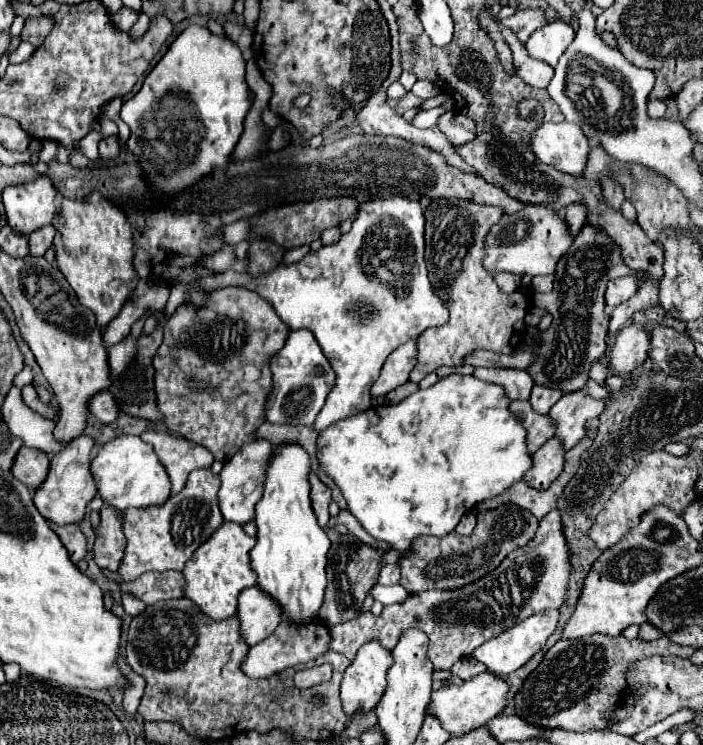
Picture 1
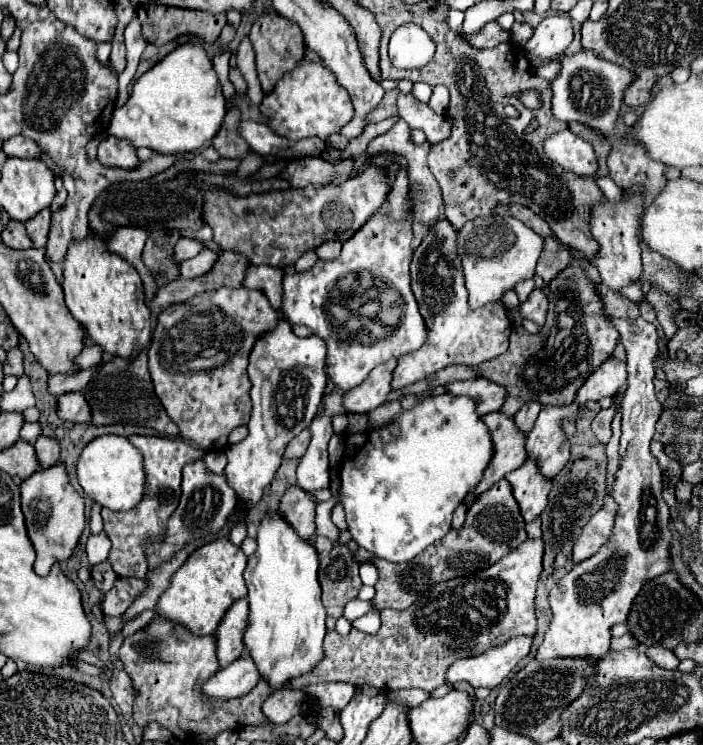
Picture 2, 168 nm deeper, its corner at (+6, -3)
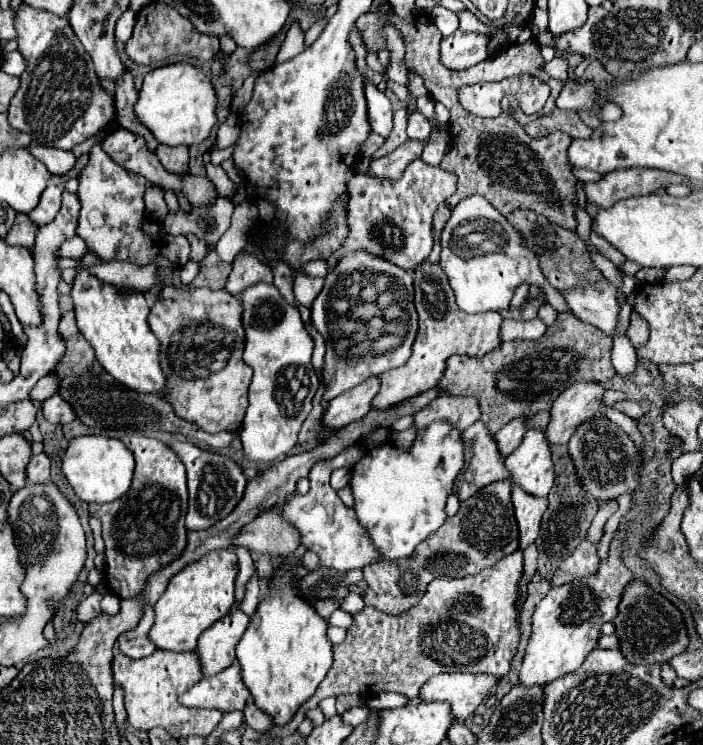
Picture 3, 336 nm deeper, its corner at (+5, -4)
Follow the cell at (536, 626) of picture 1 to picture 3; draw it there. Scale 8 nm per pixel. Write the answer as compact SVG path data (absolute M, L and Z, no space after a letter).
M441 673L431 677L421 687L421 701L447 701L451 705L453 721L469 719L487 697L489 689L497 683L493 675L469 675L469 673Z

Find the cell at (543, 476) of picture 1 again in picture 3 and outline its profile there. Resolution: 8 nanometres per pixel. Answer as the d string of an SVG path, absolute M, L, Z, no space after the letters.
M513 489L513 507L515 507L515 519L519 527L519 551L523 551L527 545L531 545L539 533L541 517L547 509L545 497L533 497L527 495L523 489Z

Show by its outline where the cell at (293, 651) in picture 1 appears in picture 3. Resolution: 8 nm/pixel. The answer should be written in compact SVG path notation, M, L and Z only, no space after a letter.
M231 665L229 669L195 683L179 701L185 707L211 707L229 713L243 711L249 697L249 689L241 681L239 665Z

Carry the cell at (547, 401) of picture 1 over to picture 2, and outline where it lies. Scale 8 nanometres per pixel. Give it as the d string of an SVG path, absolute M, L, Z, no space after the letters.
M536 402L524 404L524 408L520 408L520 412L516 412L516 416L514 416L516 426L518 426L522 432L530 432L530 428L534 426L536 416L540 414L540 410L542 410L542 404L536 404Z

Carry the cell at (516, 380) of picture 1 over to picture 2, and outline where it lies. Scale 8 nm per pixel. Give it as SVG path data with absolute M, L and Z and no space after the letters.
M474 378L474 380L464 380L464 382L452 382L448 384L448 392L452 394L462 394L462 396L472 396L478 402L478 414L488 414L500 410L500 404L504 404L504 388L500 384L492 384L492 380L484 378Z

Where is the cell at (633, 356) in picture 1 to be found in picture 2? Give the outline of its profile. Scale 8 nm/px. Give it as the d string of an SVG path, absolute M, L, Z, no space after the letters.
M610 356L588 380L576 394L576 402L580 402L580 410L584 410L584 404L588 400L600 400L604 396L614 396L622 384L626 384L628 372L626 372L626 362Z

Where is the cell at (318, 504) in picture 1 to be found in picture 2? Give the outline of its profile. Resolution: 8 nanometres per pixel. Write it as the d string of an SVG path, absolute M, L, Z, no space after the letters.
M290 486L286 490L280 512L302 538L310 538L316 532L316 498L310 492L300 490L300 486Z

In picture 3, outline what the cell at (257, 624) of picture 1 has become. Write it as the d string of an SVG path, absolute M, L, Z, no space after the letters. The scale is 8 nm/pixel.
M233 609L233 613L225 615L201 633L195 653L199 657L203 677L213 677L235 663L235 647L247 625L249 617L243 611Z

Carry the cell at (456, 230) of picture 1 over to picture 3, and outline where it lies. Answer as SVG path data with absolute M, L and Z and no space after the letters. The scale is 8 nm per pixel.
M421 263L415 277L415 307L419 313L419 333L413 343L413 353L409 361L397 369L385 371L379 375L381 389L373 397L371 407L375 409L391 409L393 405L399 405L401 401L407 401L409 397L415 397L417 393L423 393L425 389L433 389L445 371L445 361L451 355L473 355L481 357L501 345L499 341L499 329L501 329L501 317L499 313L479 313L479 315L467 315L457 309L453 291L449 287L449 281L439 267L439 263Z

